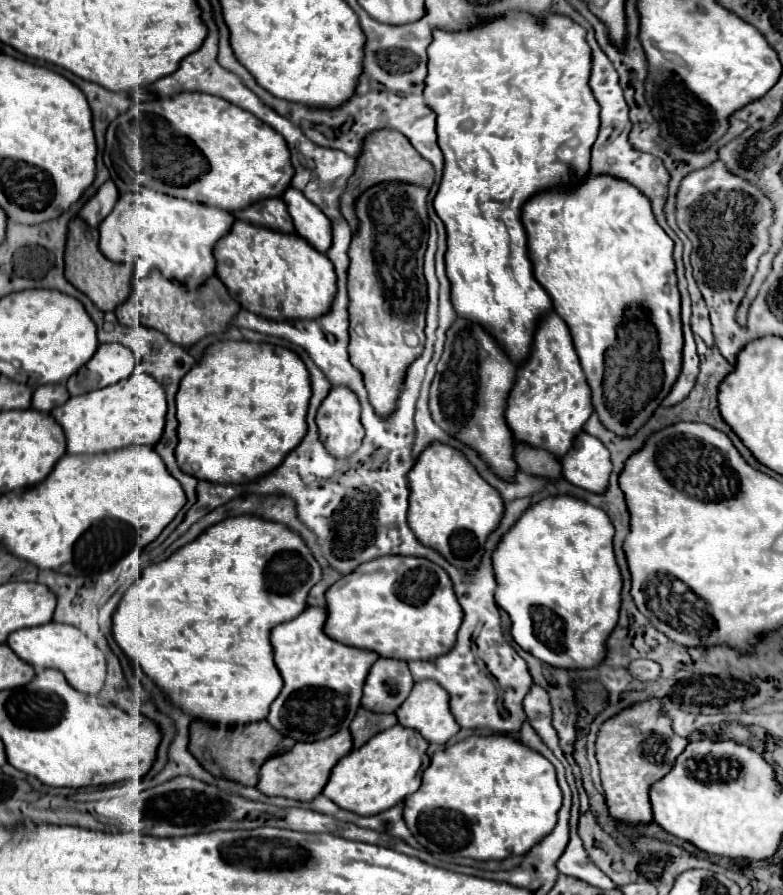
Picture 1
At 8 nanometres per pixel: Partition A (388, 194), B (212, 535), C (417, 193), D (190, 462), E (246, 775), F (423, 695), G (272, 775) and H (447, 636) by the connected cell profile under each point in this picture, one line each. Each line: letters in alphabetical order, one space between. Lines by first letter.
A C
B
D
E
F
G
H

